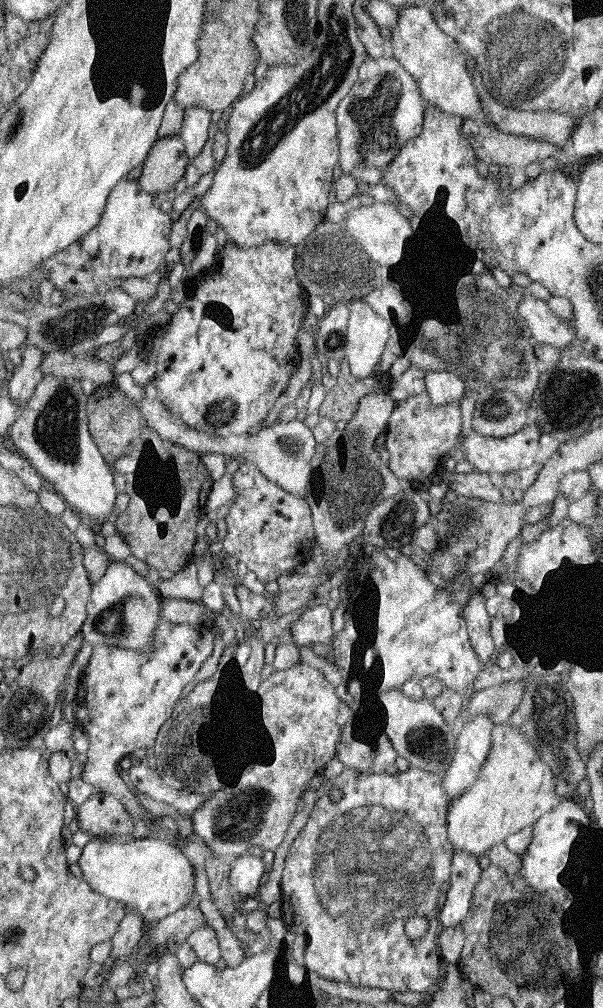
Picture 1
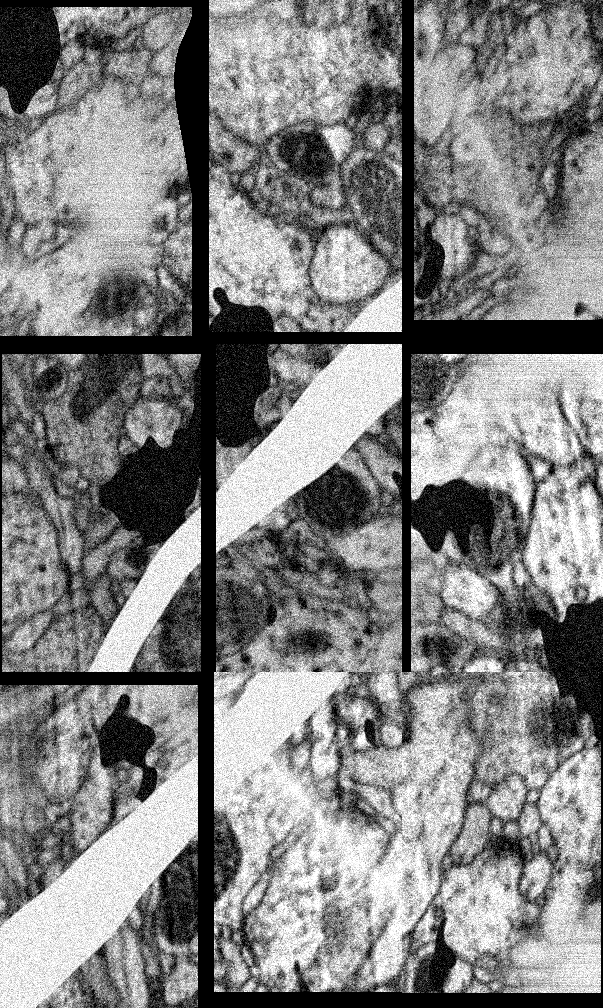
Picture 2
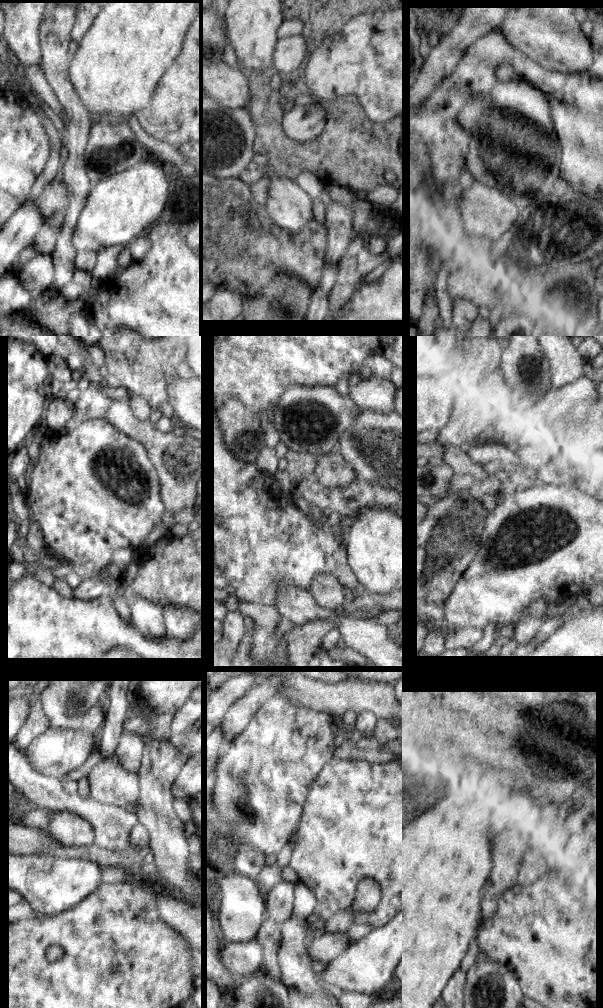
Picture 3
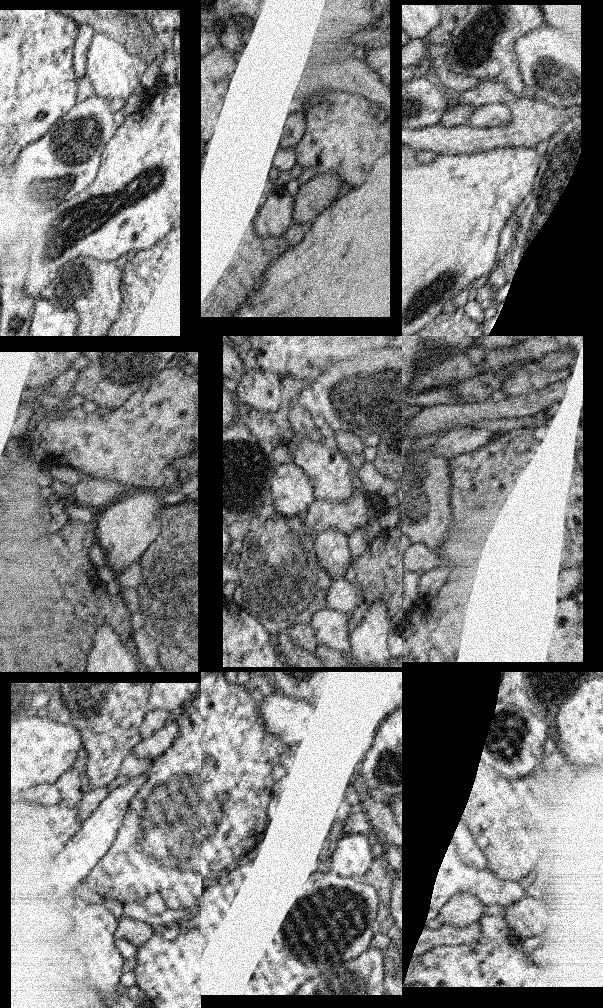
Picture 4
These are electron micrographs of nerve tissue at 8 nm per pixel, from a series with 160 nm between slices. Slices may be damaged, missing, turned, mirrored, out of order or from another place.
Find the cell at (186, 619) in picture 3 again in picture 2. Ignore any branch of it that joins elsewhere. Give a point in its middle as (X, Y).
(357, 712)

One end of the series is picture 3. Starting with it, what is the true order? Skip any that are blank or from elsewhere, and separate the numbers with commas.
3, 2, 4, 1

